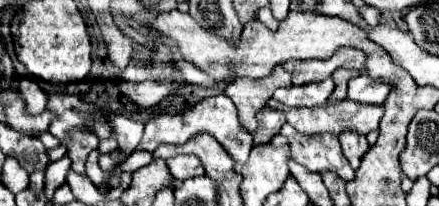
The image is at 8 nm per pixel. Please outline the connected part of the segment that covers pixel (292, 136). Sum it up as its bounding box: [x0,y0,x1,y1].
[281,123,355,181]

